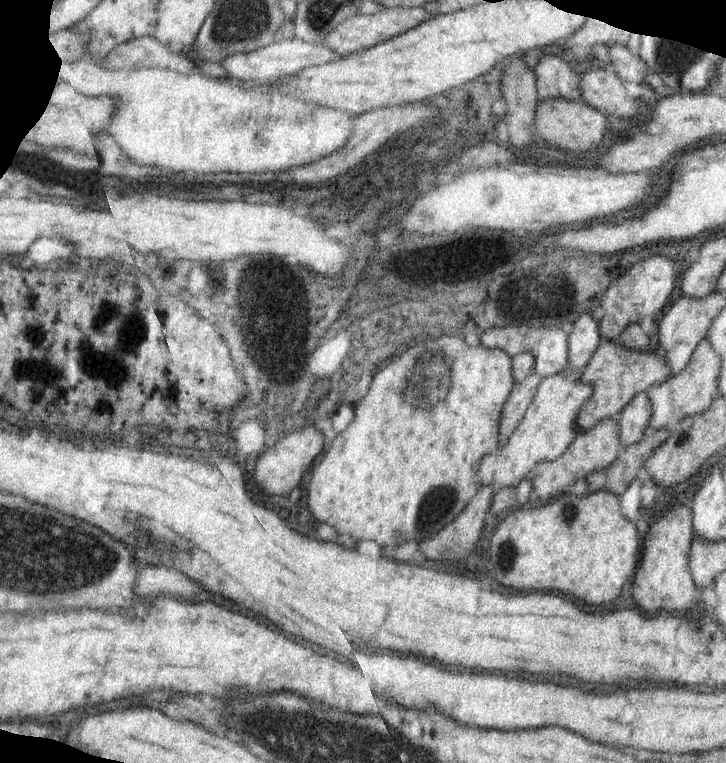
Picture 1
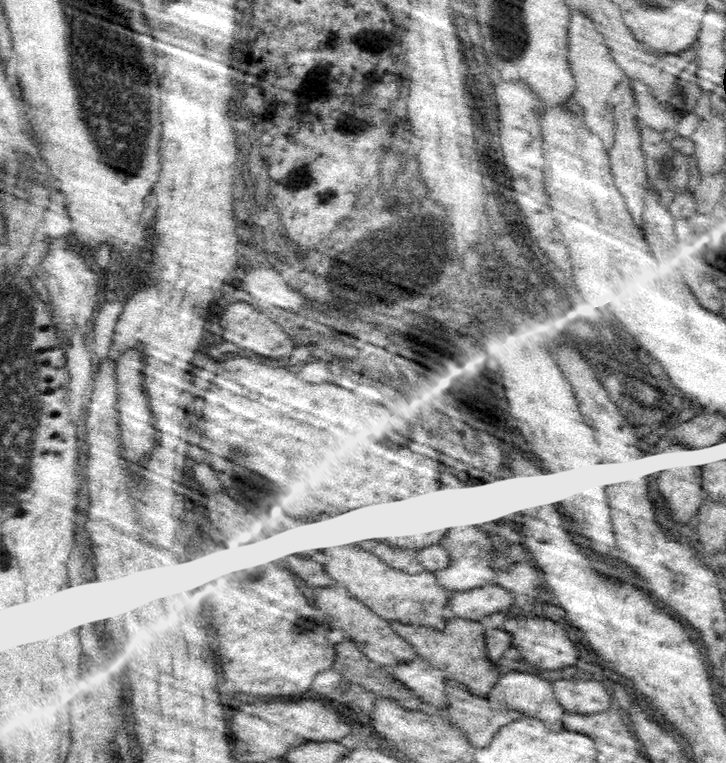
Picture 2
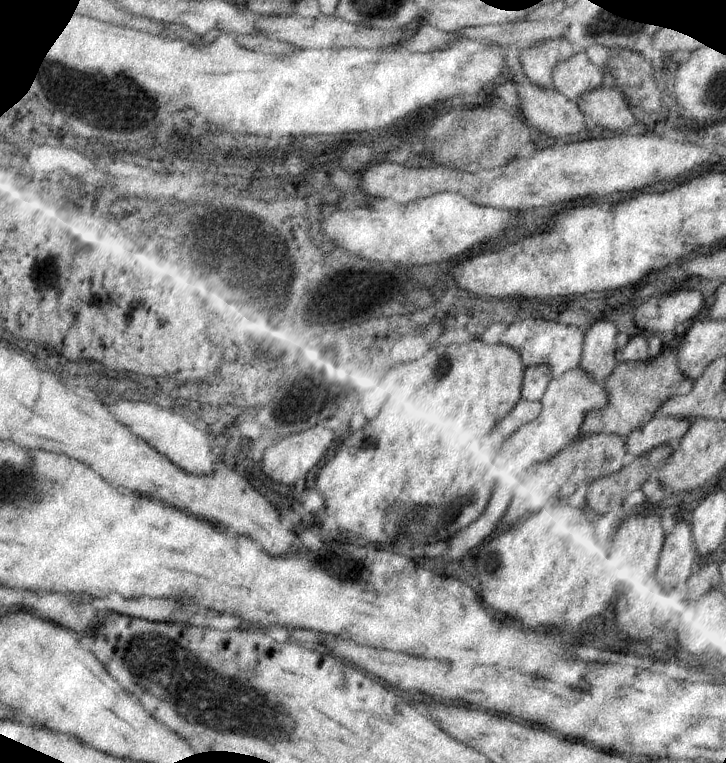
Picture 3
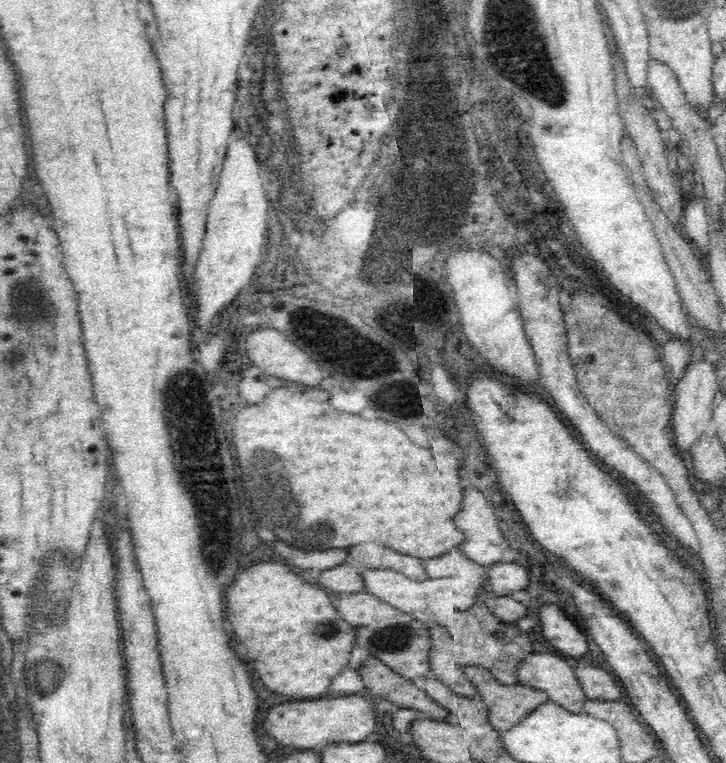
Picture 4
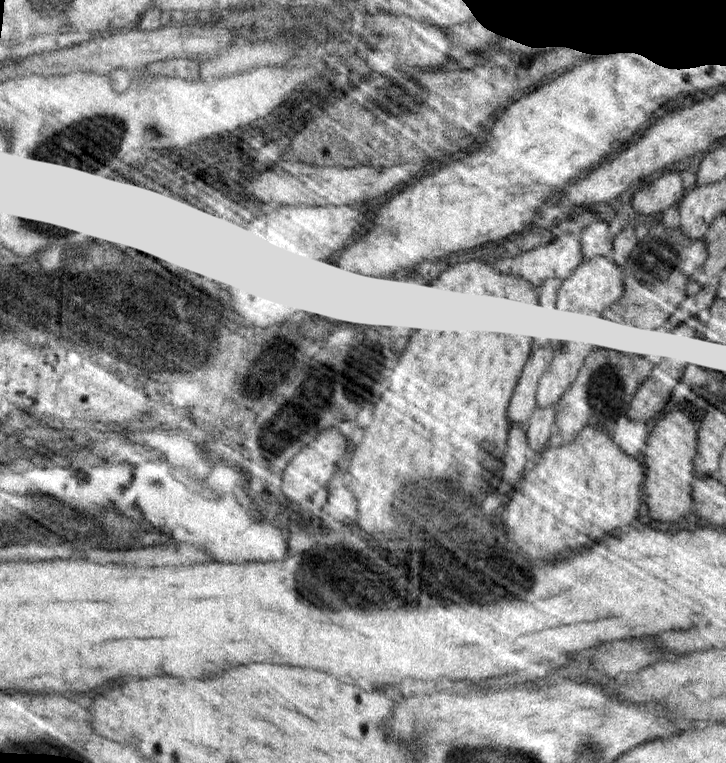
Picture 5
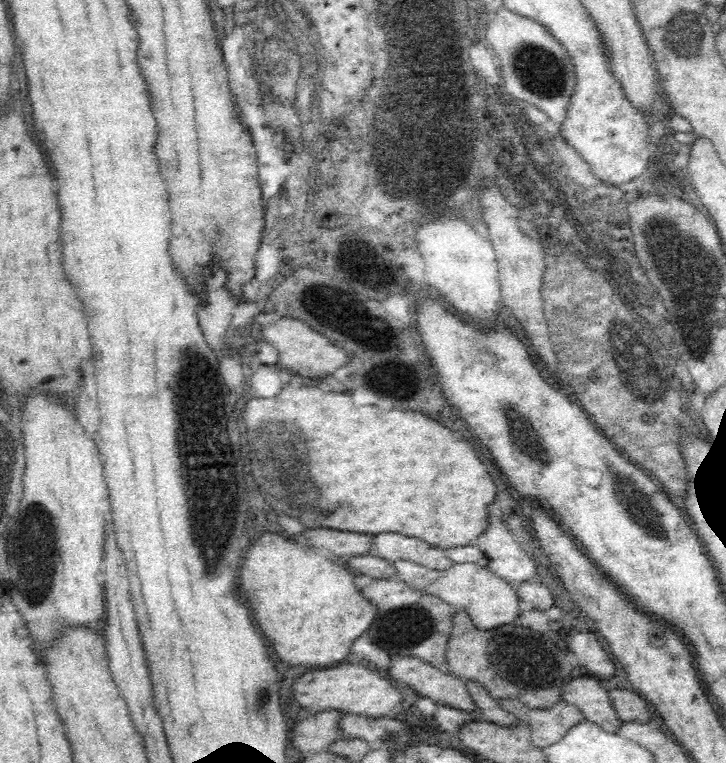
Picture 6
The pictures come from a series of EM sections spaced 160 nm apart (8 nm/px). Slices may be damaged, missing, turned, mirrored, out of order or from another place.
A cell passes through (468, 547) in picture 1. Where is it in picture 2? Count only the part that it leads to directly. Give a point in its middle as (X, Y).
(225, 514)

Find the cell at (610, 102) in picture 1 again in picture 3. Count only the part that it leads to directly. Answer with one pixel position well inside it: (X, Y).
(604, 106)

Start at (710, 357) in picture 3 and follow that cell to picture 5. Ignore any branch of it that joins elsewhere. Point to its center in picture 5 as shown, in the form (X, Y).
(696, 212)

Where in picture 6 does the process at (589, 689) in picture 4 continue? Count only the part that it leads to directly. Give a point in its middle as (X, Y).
(632, 707)

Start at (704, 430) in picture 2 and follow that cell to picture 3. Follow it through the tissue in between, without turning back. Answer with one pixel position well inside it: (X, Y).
(538, 60)

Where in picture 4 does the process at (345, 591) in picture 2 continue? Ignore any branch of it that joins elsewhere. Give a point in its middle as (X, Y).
(397, 637)

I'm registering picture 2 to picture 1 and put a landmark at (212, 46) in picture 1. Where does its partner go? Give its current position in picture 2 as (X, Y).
(626, 147)

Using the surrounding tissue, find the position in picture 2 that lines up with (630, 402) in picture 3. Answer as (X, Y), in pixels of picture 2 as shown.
(462, 654)

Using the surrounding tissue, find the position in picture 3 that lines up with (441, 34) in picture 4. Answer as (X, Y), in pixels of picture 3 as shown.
(84, 166)

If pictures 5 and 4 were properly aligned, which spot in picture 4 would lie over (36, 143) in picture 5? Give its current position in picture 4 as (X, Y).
(529, 9)

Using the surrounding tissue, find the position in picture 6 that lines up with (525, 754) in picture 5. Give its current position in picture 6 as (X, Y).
(47, 593)

